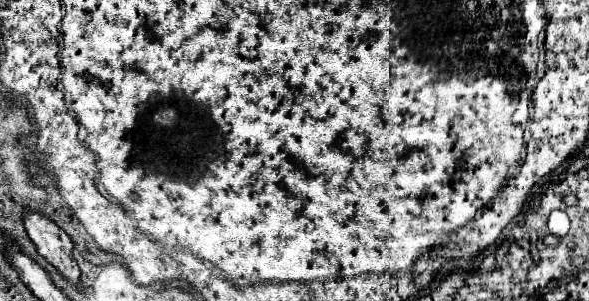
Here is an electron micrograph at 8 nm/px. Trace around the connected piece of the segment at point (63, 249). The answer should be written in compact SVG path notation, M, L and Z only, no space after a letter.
M39 213L25 215L25 229L37 247L37 253L45 257L67 281L79 285L79 267L73 259L73 243L69 235L53 221Z

